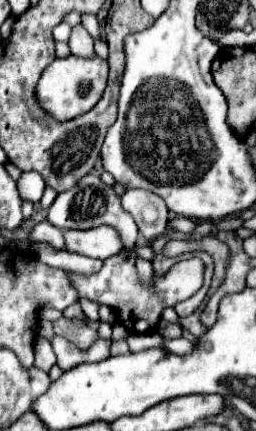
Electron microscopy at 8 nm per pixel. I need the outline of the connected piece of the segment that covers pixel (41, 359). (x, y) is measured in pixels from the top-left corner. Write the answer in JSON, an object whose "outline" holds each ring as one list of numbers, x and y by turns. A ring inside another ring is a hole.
{"outline":[[40,338,35,346,35,366,49,372,51,366,56,364,56,357,52,351,50,342,45,338]]}

